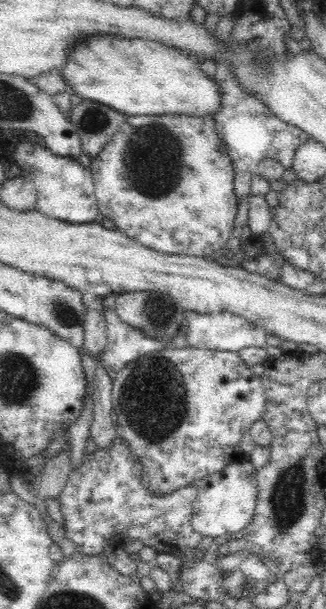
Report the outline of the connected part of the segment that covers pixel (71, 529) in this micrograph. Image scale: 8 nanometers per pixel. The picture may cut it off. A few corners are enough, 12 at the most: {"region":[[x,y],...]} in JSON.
{"region":[[118,435],[59,493],[77,553],[141,540],[195,565],[197,488],[151,493]]}

